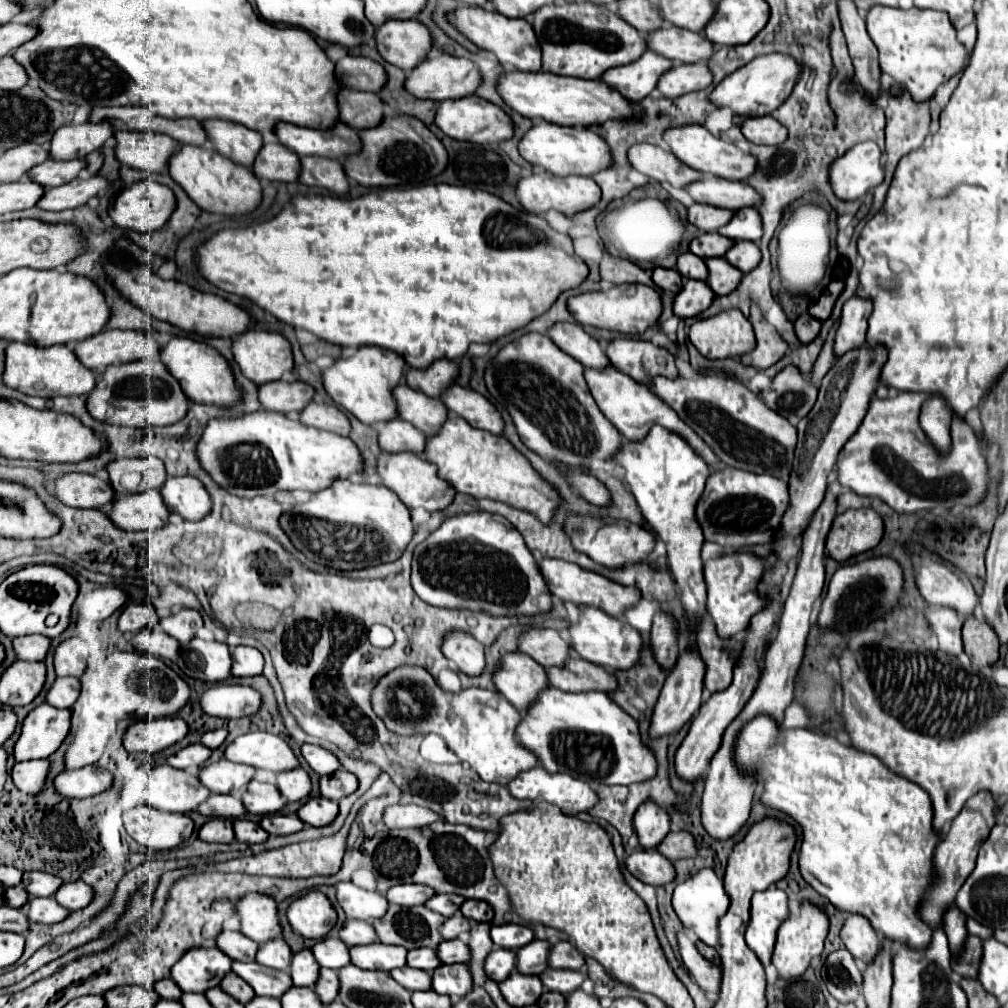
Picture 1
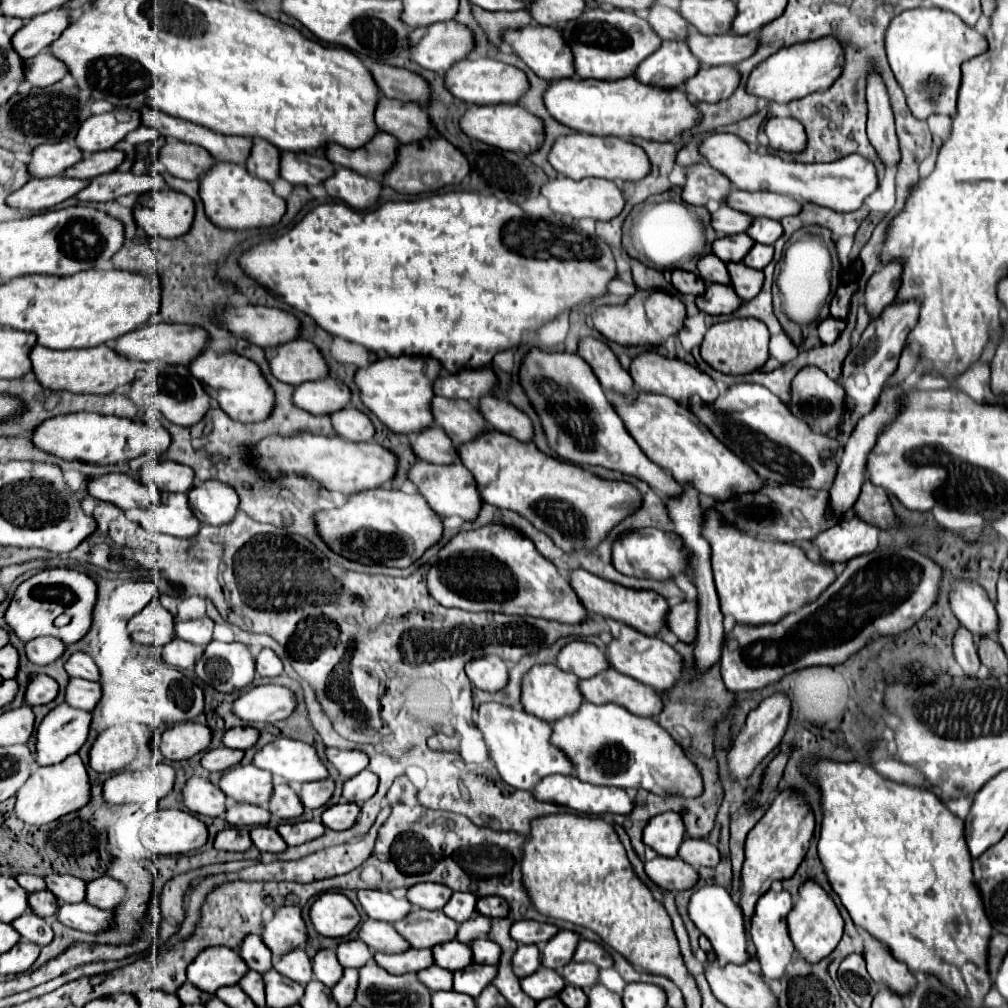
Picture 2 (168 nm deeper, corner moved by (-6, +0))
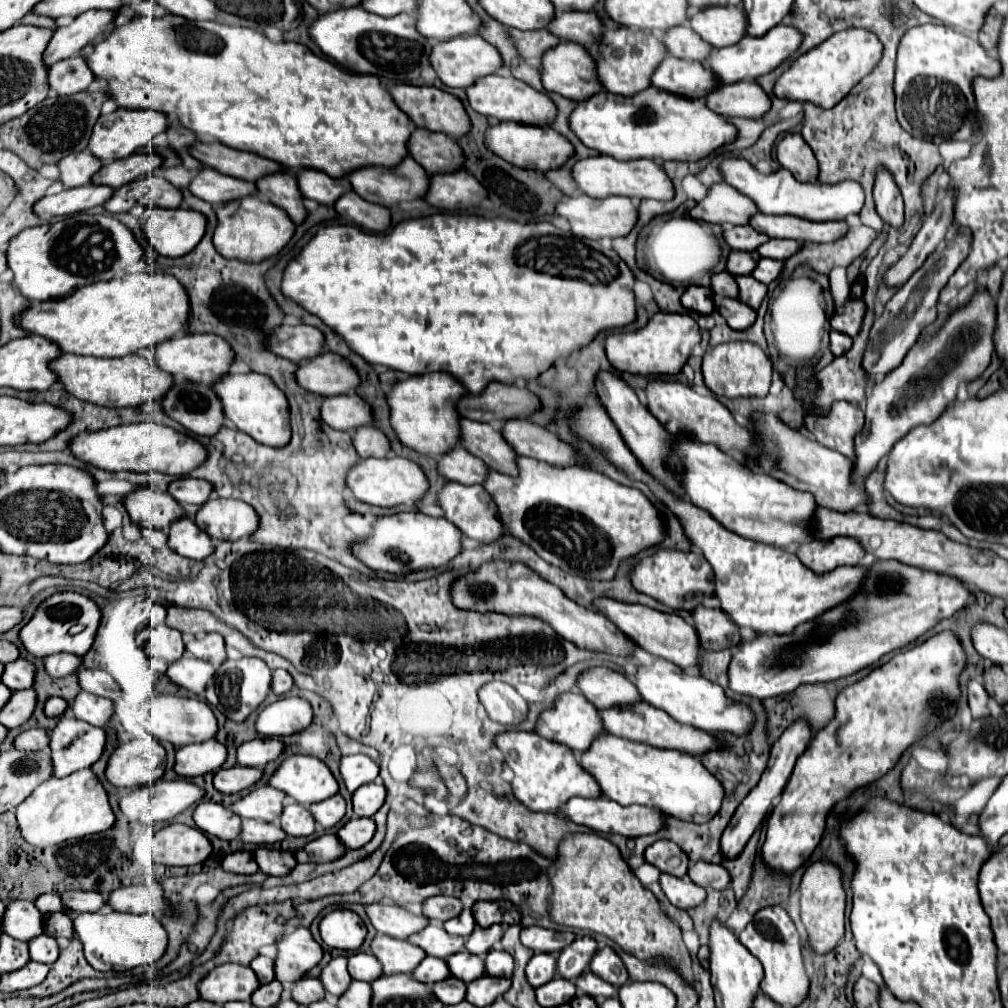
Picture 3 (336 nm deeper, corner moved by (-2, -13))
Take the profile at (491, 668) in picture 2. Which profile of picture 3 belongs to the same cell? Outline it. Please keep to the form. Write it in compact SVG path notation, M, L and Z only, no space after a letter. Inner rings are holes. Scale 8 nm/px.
M502 681L486 683L480 689L480 703L492 721L506 727L518 727L528 717L528 703L524 697Z

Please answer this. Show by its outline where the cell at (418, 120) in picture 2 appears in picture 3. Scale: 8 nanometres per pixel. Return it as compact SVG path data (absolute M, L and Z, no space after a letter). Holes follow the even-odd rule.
M416 129L408 141L410 155L430 173L448 173L464 167L464 151L444 133L432 133L428 129Z

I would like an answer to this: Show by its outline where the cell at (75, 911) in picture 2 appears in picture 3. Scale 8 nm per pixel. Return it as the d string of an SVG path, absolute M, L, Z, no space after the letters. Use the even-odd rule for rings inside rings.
M96 911L96 913L80 913L74 919L76 937L84 945L84 953L88 963L96 971L116 971L122 973L132 967L154 965L168 947L168 933L162 923L154 915L132 915L118 911Z

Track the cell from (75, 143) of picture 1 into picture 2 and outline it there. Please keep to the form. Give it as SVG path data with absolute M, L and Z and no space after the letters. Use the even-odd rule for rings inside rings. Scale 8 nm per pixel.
M132 108L90 116L88 120L82 122L76 134L76 146L84 154L110 150L138 126L140 126L140 114Z

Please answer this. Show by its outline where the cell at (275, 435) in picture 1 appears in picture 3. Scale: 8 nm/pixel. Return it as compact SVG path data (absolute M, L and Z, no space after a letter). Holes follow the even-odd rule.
M404 457L362 459L348 473L348 489L354 493L358 501L380 507L396 507L396 505L410 505L420 501L428 491L428 479L414 461Z

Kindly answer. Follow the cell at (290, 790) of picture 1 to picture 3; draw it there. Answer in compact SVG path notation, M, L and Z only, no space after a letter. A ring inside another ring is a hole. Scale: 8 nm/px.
M338 793L332 799L326 799L326 801L320 801L320 803L312 805L310 811L312 811L312 815L314 815L314 819L316 819L318 825L322 825L324 829L332 829L346 815L346 801Z

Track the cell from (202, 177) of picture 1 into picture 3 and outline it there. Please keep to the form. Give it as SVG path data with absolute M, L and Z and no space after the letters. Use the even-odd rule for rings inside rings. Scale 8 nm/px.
M256 195L244 197L240 201L218 205L218 227L214 231L214 247L226 259L240 259L248 263L260 263L276 253L280 253L294 235L296 225L290 217L276 205L260 199Z

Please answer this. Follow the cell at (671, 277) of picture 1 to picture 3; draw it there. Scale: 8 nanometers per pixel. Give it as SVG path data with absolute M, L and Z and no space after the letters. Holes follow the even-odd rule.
M688 287L686 293L680 297L680 301L688 311L710 315L716 309L712 297L714 297L714 293L710 287Z

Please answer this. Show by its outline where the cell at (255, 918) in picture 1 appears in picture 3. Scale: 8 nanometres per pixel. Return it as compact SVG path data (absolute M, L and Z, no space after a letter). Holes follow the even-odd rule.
M298 927L294 933L284 935L278 941L276 979L284 985L294 983L316 967L322 961L322 955L324 951L320 943L314 941L312 933L306 927Z

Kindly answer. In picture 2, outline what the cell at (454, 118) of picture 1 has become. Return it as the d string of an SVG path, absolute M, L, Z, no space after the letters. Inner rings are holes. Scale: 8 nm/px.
M474 104L460 118L460 128L466 136L470 136L474 140L480 140L484 144L492 144L496 148L510 150L510 152L530 154L530 152L538 150L544 142L542 120L536 118L534 114L526 112L518 104L482 104L482 106Z

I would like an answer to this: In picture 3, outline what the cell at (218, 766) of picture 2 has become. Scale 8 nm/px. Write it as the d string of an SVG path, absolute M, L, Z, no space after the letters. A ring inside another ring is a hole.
M236 765L232 769L220 769L214 775L214 787L222 793L240 793L248 787L254 787L262 779L264 771L256 767Z

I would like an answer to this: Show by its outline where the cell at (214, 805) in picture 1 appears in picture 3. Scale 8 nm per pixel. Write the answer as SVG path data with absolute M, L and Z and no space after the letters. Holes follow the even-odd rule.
M242 819L240 839L244 843L252 843L252 845L274 845L274 843L280 843L284 837L286 837L286 833L280 827L272 825L272 823Z

